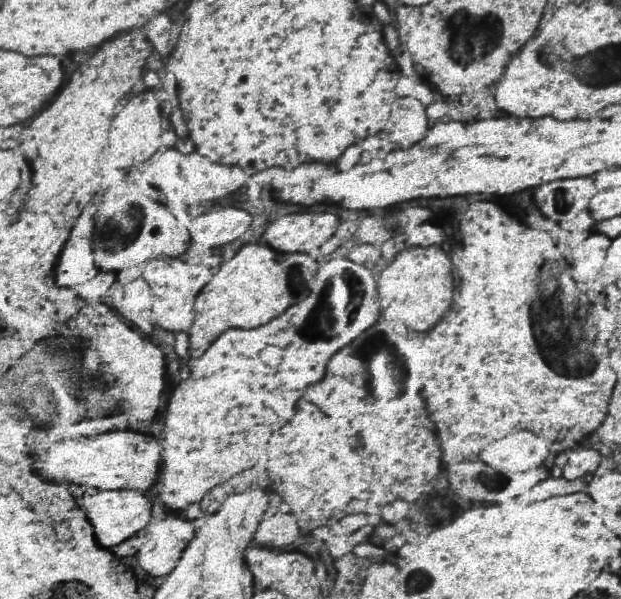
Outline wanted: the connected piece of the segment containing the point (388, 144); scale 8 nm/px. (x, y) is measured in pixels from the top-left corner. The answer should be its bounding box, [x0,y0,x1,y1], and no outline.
[361,97,429,157]

